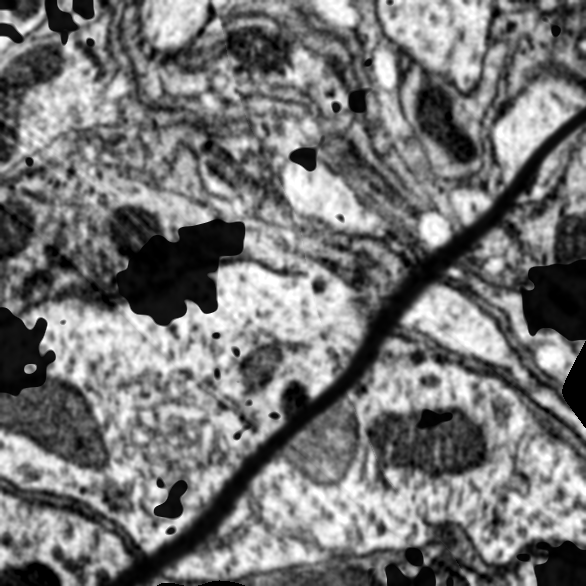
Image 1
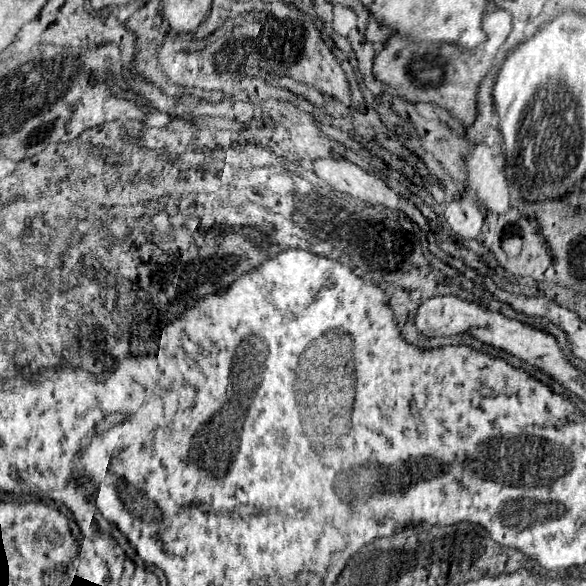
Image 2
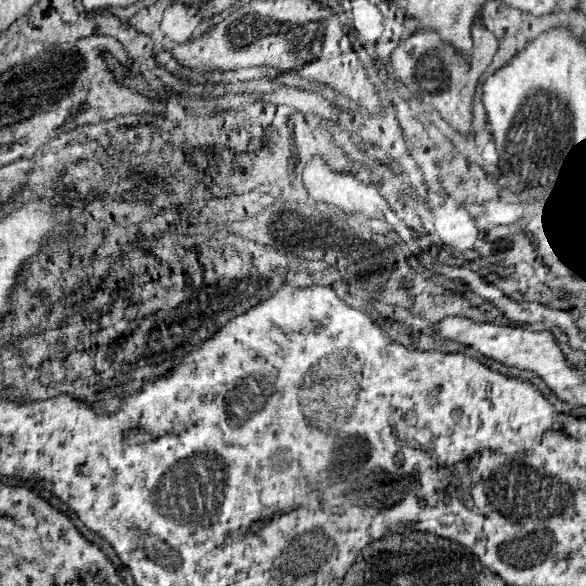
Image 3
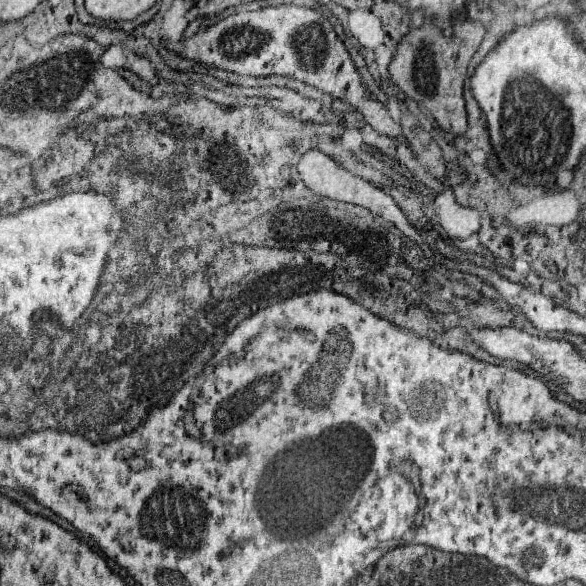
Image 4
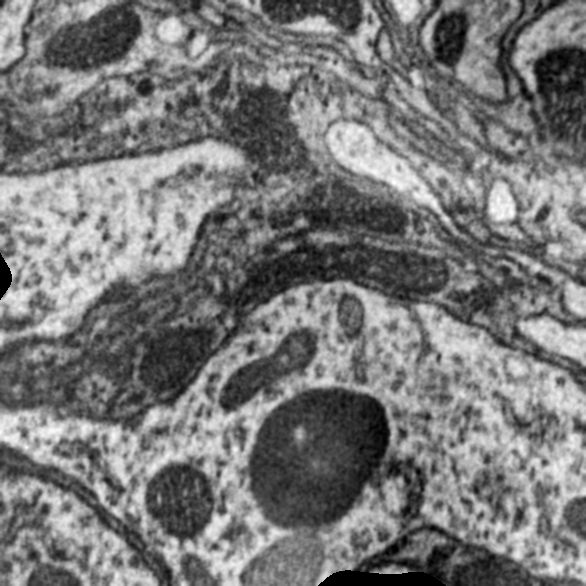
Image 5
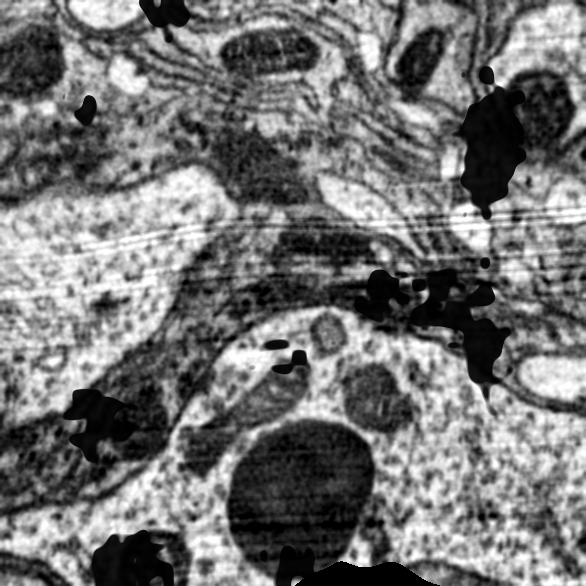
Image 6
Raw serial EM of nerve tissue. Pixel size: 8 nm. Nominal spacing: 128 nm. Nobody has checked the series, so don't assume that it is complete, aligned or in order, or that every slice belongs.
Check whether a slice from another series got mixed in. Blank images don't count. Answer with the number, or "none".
none

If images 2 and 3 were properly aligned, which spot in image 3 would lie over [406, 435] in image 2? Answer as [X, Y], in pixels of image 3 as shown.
[408, 445]

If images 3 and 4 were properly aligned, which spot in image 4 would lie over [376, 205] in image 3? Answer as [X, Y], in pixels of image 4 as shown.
[377, 200]

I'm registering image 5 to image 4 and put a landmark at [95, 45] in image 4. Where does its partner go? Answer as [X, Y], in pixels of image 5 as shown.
[146, 2]

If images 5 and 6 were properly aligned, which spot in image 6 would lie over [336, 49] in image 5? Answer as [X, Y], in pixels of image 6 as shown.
[307, 92]

